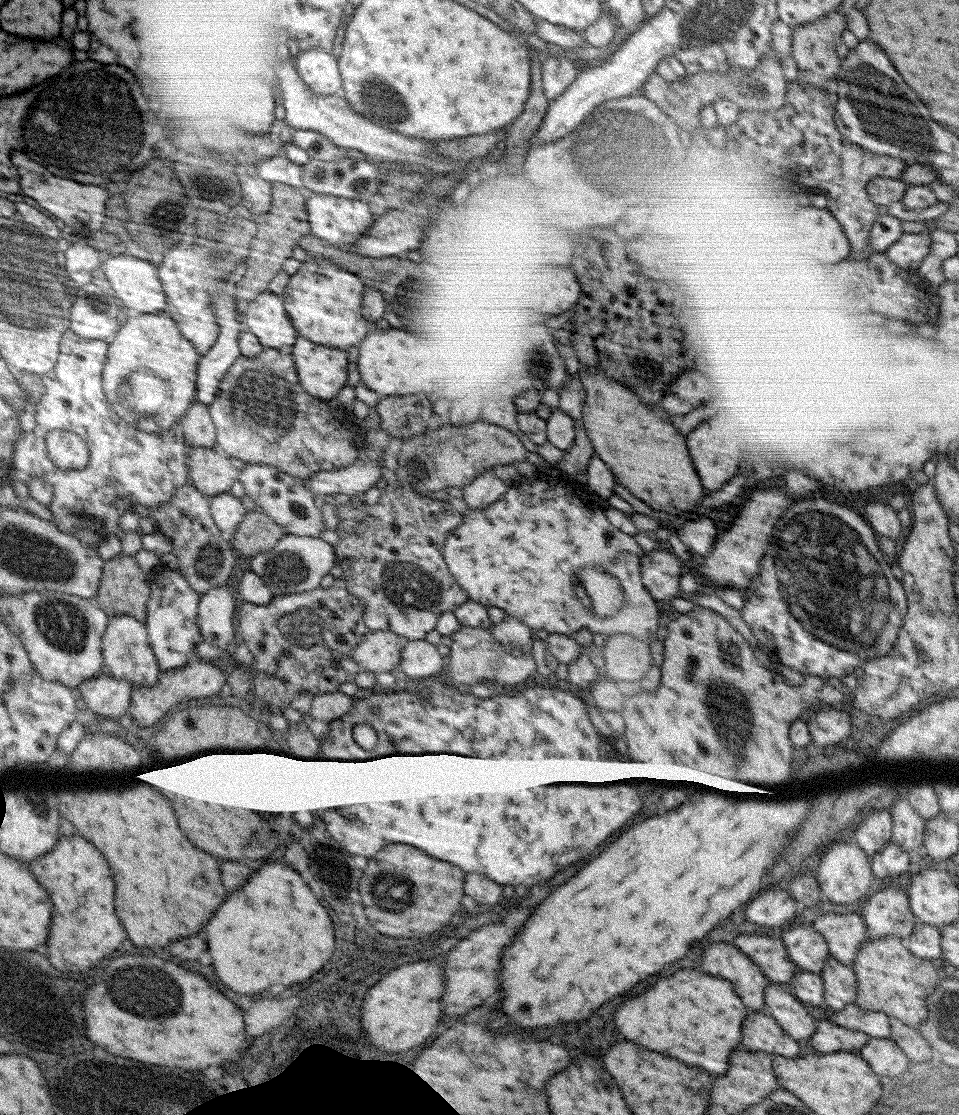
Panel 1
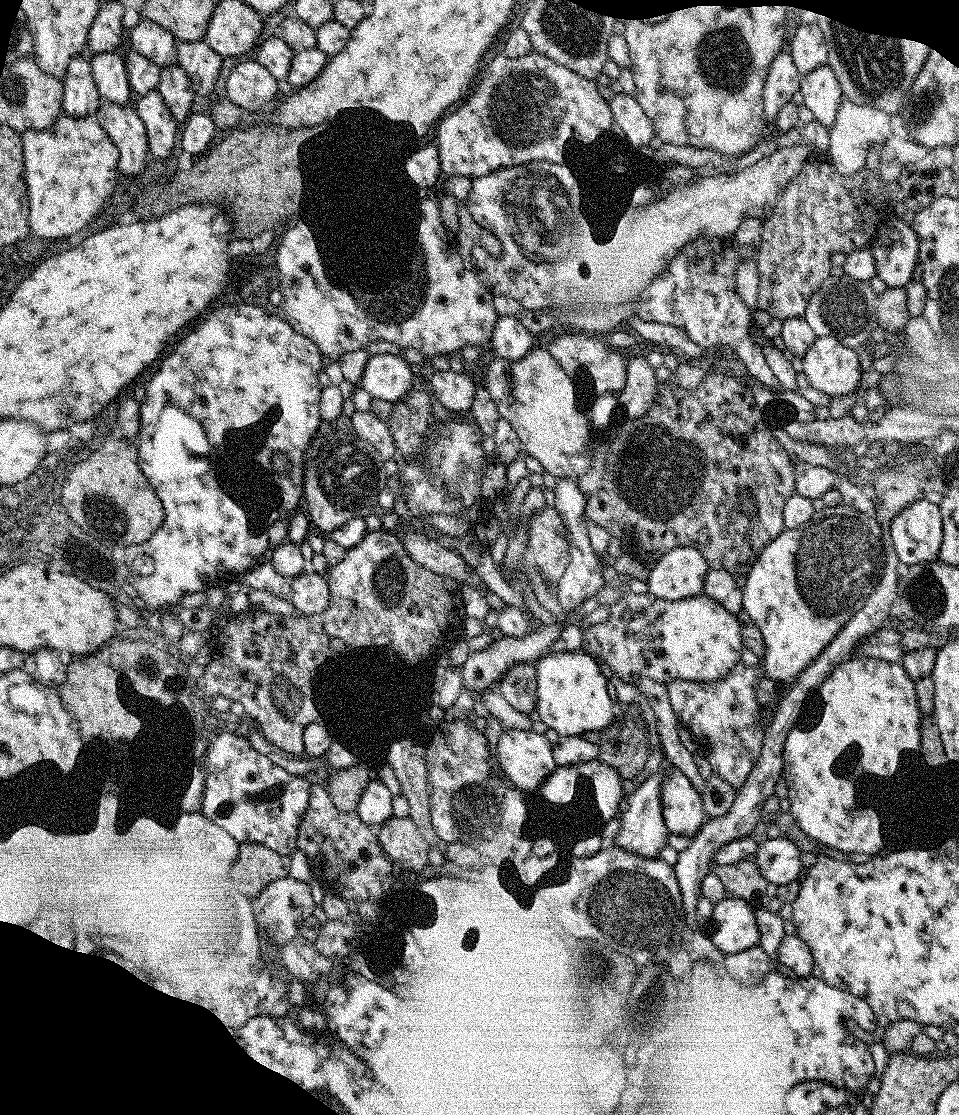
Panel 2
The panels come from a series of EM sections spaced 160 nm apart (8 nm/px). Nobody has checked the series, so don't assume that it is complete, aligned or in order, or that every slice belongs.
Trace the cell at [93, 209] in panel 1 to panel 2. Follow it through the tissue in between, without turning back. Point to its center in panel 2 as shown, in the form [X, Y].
[605, 1073]

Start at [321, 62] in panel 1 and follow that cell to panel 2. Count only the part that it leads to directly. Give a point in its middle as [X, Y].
[779, 861]

